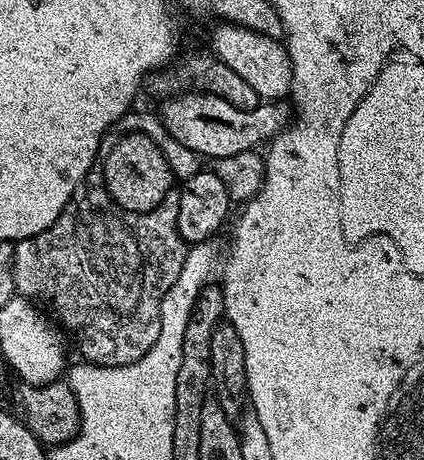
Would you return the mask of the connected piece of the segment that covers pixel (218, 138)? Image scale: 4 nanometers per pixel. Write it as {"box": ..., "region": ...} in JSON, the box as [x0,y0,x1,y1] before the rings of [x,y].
{"box":[160,89,292,161],"region":[[[193,89],[183,92],[183,95],[174,95],[163,101],[160,118],[168,133],[199,157],[208,155],[212,157],[211,160],[217,161],[236,153],[253,151],[261,148],[261,143],[262,146],[269,144],[284,128],[290,126],[292,107],[286,101],[262,101],[252,109],[240,109],[224,101],[224,97]]]}

